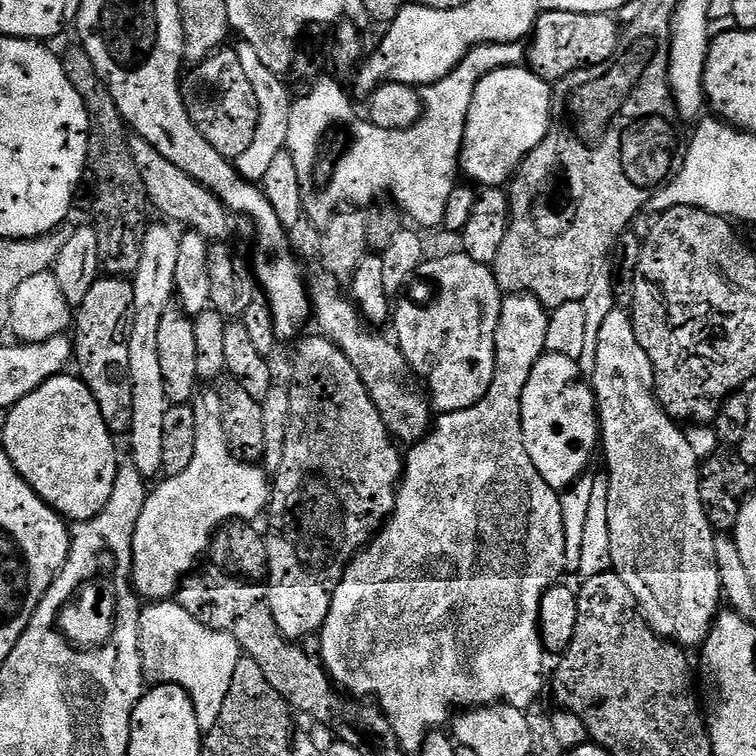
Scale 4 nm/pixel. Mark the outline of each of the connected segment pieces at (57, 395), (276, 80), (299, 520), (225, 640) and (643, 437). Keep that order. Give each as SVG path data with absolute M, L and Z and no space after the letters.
M68 375L50 378L45 384L38 386L38 390L26 394L26 398L8 409L6 428L2 433L2 451L16 467L16 473L46 501L49 508L60 513L65 521L83 522L94 519L104 509L106 502L110 502L110 494L114 494L114 478L118 467L117 441L102 420L93 394L79 375Z
M241 41L236 48L237 65L245 80L250 84L249 91L257 109L258 126L255 127L254 139L247 152L239 156L236 161L237 172L244 180L259 183L269 169L274 156L286 147L286 134L289 133L289 110L292 105L291 95L280 82L281 77L272 71L266 70L258 60L258 54L248 43Z
M305 335L295 345L296 353L292 356L292 384L288 388L290 426L286 430L282 466L278 466L274 474L270 507L266 512L268 605L278 630L289 642L303 641L303 636L319 633L324 627L338 582L342 582L344 572L357 552L368 547L372 537L392 515L402 479L401 453L400 456L396 453L397 445L384 427L366 386L362 386L358 370L354 370L341 348L322 335L311 335Z
M148 602L140 609L138 642L145 681L149 685L173 684L181 687L193 703L198 726L208 733L222 711L234 670L242 657L238 642L229 632L215 632L198 622L179 602Z
M623 307L613 308L612 313L607 315L606 322L602 322L602 330L598 330L598 346L596 347L596 357L594 358L594 370L590 374L592 392L596 396L596 410L600 421L602 433L602 452L604 448L604 460L608 463L606 475L609 480L609 502L607 503L607 517L609 519L609 540L611 554L611 569L618 574L622 582L625 582L630 591L634 594L637 608L641 616L652 628L657 636L679 644L683 648L694 648L703 645L708 636L713 622L722 608L723 599L723 579L717 566L718 562L718 542L716 544L716 532L709 524L706 514L703 512L702 500L699 497L700 467L696 462L697 450L691 449L685 436L685 429L679 423L673 422L672 418L656 403L656 393L654 385L656 374L652 370L652 363L642 350L638 338L634 334L632 317Z

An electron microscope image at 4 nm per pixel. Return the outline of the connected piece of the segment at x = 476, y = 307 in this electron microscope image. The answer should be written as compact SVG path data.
M460 250L450 253L449 256L440 256L437 260L431 260L431 258L425 259L423 264L420 265L418 276L428 283L429 300L426 301L425 304L415 304L412 300L404 300L400 305L395 305L394 311L390 316L390 327L392 326L393 330L396 331L396 336L394 335L395 343L406 358L409 369L411 369L415 375L417 372L417 374L428 383L426 392L430 397L433 409L435 409L437 413L443 414L446 412L466 410L470 406L477 404L486 394L486 390L490 390L490 382L494 382L494 370L496 369L496 331L498 330L498 322L502 314L504 296L501 293L498 282L496 281L496 276L493 274L491 267L482 262L474 262L474 258L464 255L463 251Z

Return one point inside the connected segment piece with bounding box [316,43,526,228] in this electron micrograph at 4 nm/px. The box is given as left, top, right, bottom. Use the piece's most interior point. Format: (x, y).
(418, 166)

